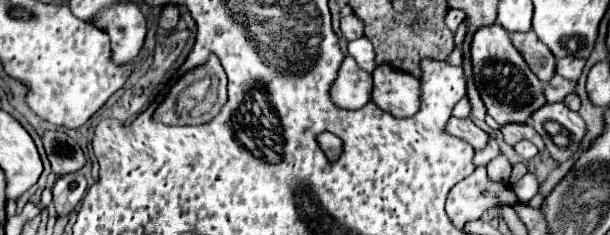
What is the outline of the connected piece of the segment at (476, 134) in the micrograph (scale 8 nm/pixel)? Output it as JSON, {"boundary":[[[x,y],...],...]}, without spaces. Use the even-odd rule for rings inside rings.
{"boundary":[[[457,119],[457,123],[453,121],[451,129],[453,129],[453,131],[449,131],[451,135],[463,137],[463,139],[465,139],[469,145],[473,145],[475,149],[483,149],[483,147],[487,145],[487,141],[489,141],[489,135],[487,135],[483,129],[479,129],[471,119]]]}

